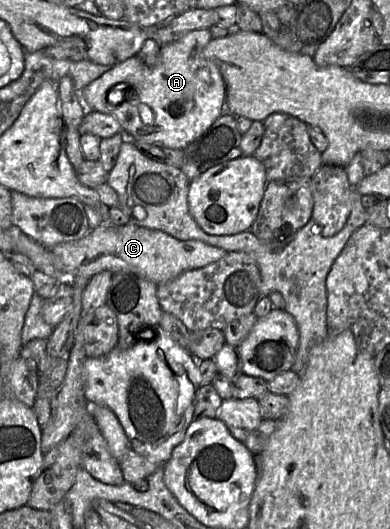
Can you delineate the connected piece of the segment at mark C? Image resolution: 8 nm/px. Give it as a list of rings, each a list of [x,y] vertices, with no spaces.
[[[132,222],[117,225],[102,223],[90,230],[83,238],[59,243],[48,248],[56,268],[70,277],[93,276],[109,271],[141,275],[157,285],[164,284],[180,274],[205,267],[222,259],[228,252],[199,240],[178,240],[160,231],[136,225]]]

